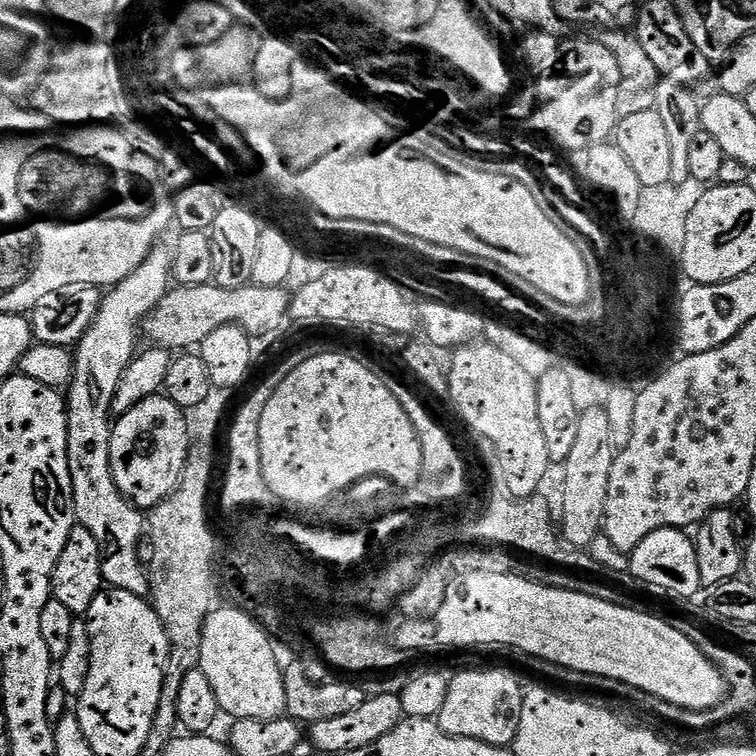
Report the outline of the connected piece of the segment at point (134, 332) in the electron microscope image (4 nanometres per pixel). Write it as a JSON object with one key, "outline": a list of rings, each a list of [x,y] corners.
{"outline":[[[160,246],[151,252],[138,270],[134,270],[134,274],[115,285],[109,291],[112,293],[101,299],[94,322],[80,343],[75,345],[76,369],[66,392],[68,461],[79,527],[90,530],[100,544],[100,551],[104,554],[102,574],[105,585],[143,598],[150,592],[150,576],[146,568],[144,572],[144,564],[140,561],[140,539],[146,536],[146,520],[140,517],[143,516],[141,509],[131,504],[114,482],[110,466],[110,438],[114,423],[112,403],[122,376],[141,347],[142,325],[167,298],[173,284],[172,252]]]}

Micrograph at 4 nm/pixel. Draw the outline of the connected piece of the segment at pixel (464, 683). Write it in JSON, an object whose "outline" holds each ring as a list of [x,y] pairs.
{"outline":[[[488,668],[485,672],[460,672],[456,677],[453,675],[448,682],[446,703],[443,704],[438,717],[440,729],[458,738],[477,740],[495,748],[508,748],[516,741],[518,722],[522,722],[522,702],[525,691],[525,685],[520,685],[519,678],[504,668]]]}

